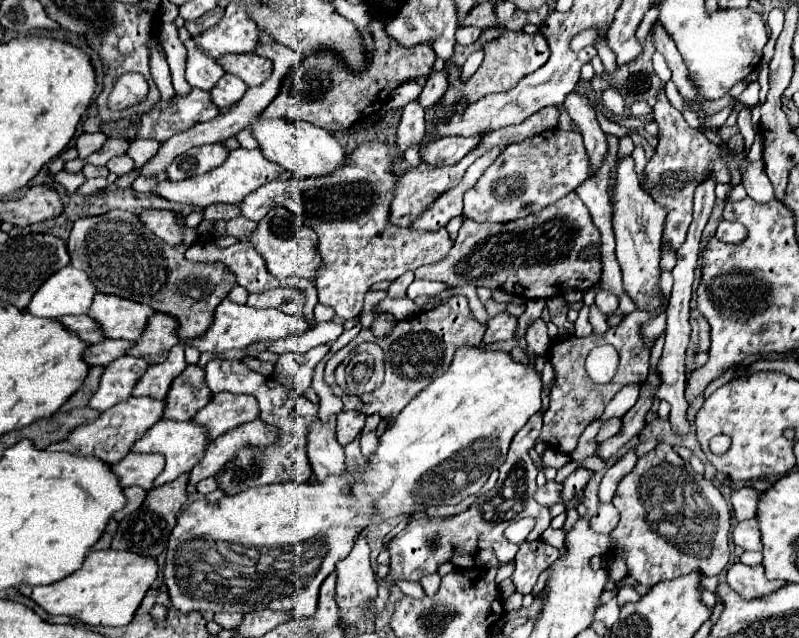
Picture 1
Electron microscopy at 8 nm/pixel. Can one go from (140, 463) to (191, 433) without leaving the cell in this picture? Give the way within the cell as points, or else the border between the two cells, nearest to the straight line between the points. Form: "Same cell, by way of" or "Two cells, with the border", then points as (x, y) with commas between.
Two cells, with the border (130, 453), (162, 454), (164, 456), (164, 468), (163, 471), (159, 474), (159, 476), (155, 478), (155, 481), (153, 482), (154, 487)

